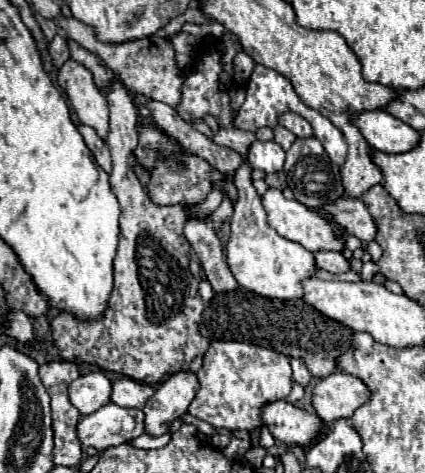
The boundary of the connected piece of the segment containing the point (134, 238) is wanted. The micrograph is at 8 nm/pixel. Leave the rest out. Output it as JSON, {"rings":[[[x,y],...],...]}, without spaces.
{"rings":[[[116,82],[106,96],[110,106],[110,132],[108,132],[108,148],[112,152],[112,174],[110,186],[120,202],[120,246],[114,260],[114,290],[108,302],[108,308],[100,322],[80,322],[70,314],[58,314],[52,320],[52,336],[58,354],[66,362],[88,362],[98,366],[100,370],[110,370],[124,374],[136,382],[156,386],[166,376],[184,370],[196,356],[204,356],[210,340],[200,334],[200,320],[204,314],[204,302],[198,294],[200,276],[190,274],[190,244],[182,234],[186,212],[184,206],[156,206],[144,192],[140,180],[134,174],[136,156],[134,150],[138,146],[138,112],[130,100],[128,90]]]}

